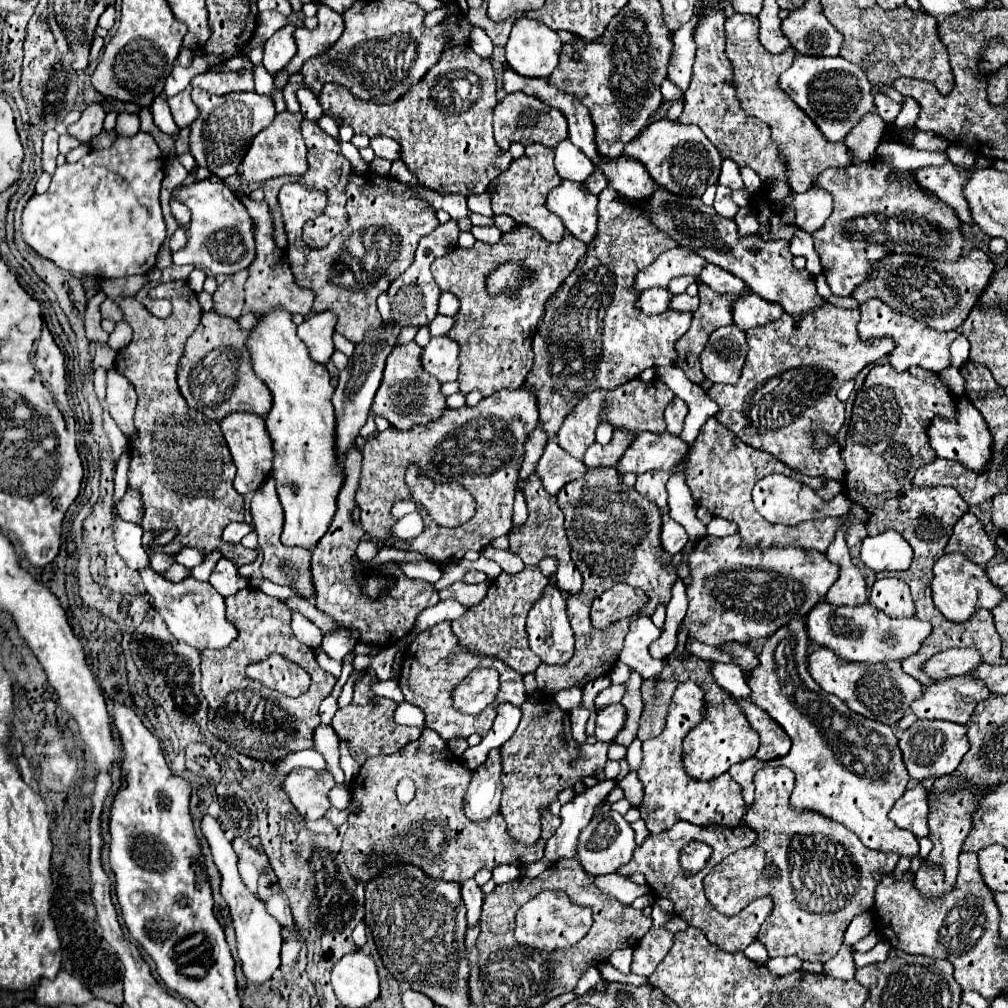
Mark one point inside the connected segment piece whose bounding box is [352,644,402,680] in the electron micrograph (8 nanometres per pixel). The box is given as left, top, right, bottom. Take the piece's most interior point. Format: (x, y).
(381, 663)

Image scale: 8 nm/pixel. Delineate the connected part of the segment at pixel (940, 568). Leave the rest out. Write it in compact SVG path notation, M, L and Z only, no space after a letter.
M944 554L936 560L933 574L931 588L934 604L952 622L966 622L978 608L992 610L1006 598L1006 592L988 580L986 570L970 562L964 554Z

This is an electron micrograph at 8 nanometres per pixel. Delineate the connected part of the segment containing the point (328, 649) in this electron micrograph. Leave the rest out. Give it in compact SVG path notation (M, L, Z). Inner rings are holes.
M342 628L331 634L324 634L321 647L332 659L342 661L356 643L357 640L350 637L349 631Z

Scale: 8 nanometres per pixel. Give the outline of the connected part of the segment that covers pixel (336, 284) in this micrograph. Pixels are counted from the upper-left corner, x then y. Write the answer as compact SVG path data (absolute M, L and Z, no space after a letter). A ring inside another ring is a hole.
M374 172L352 174L346 186L346 196L346 210L350 216L348 226L324 248L310 248L302 240L302 226L321 215L326 208L324 192L312 192L300 184L286 184L282 186L278 200L288 234L286 256L292 272L296 274L296 282L316 292L314 312L332 312L336 316L336 332L358 344L366 332L382 326L382 316L376 308L376 278L392 282L408 270L414 262L420 238L430 234L436 226L440 226L440 222L436 212L396 178L378 176ZM346 274L350 274L354 282Z

